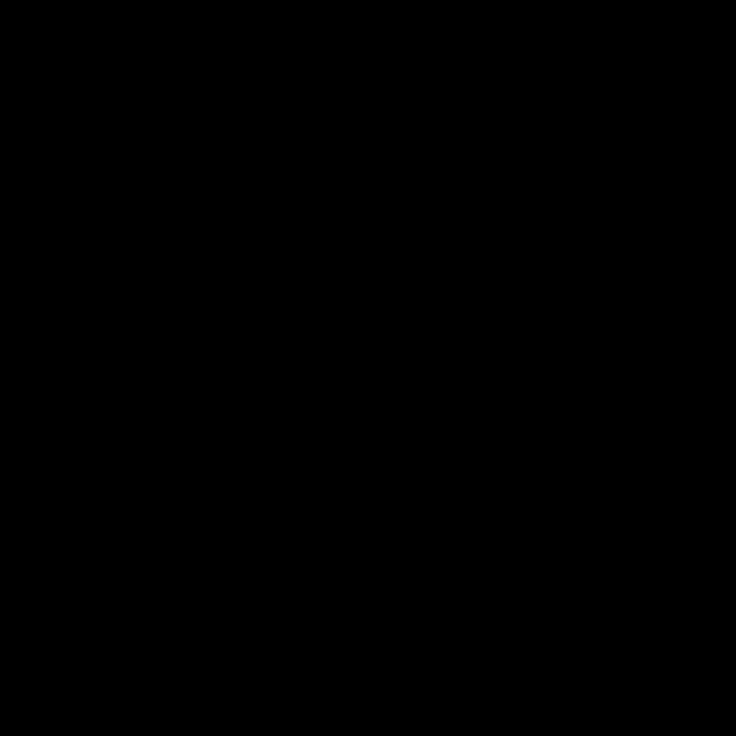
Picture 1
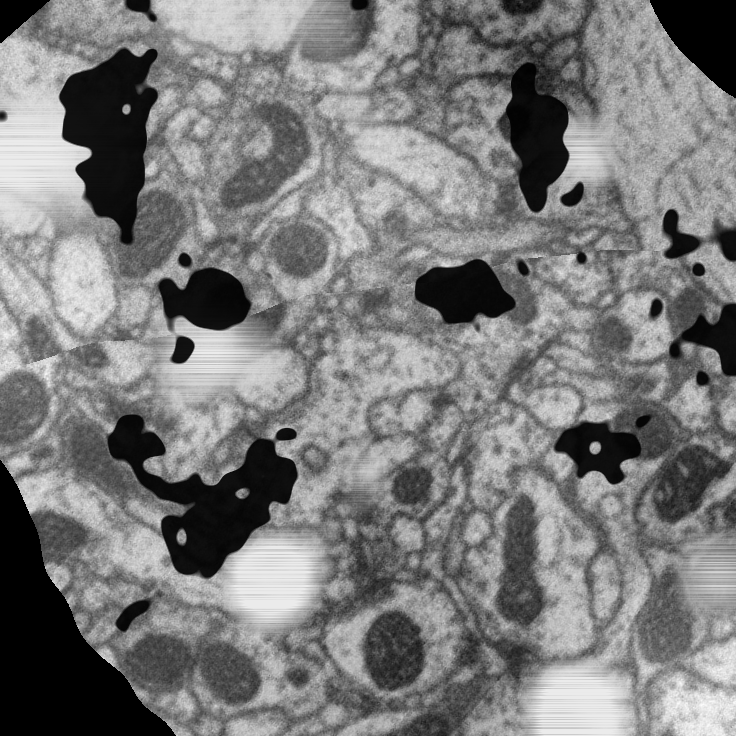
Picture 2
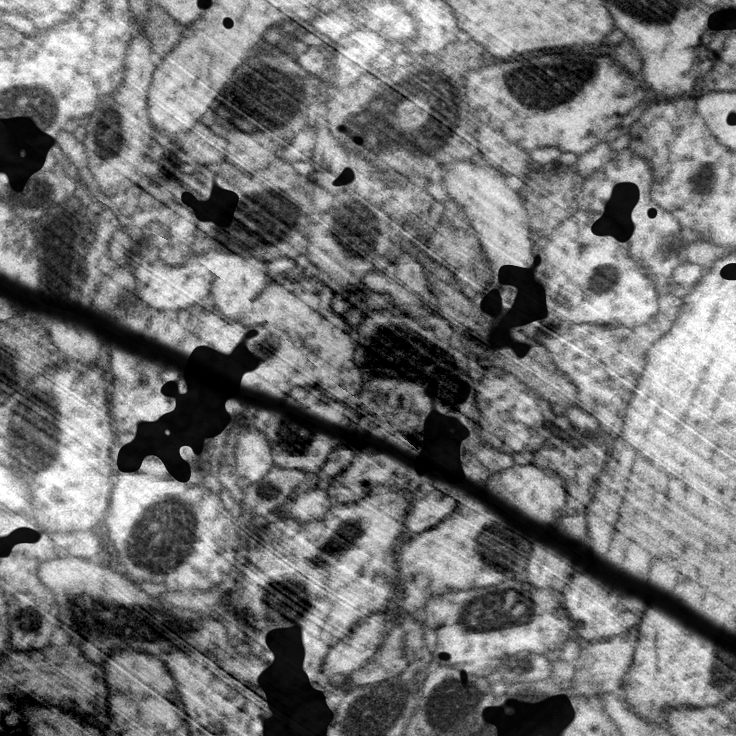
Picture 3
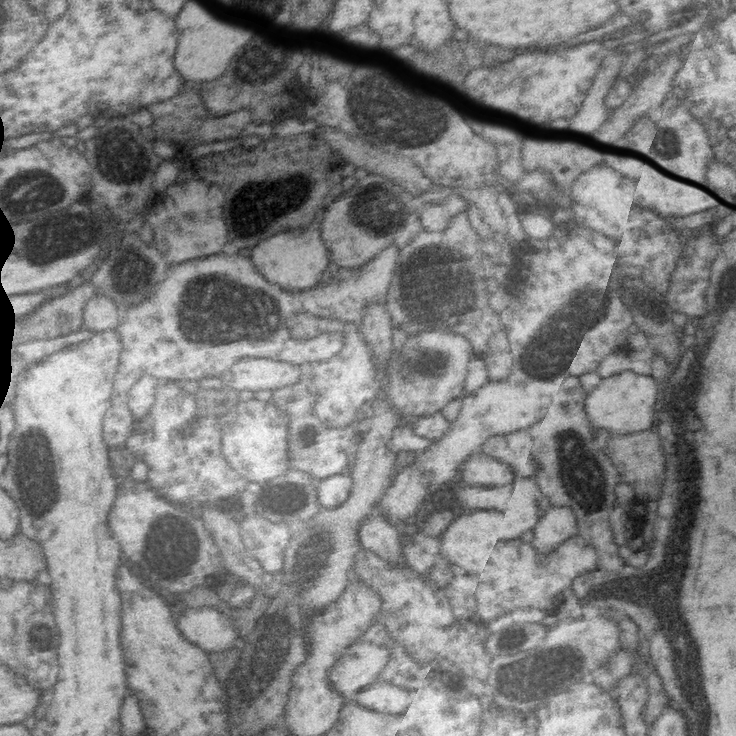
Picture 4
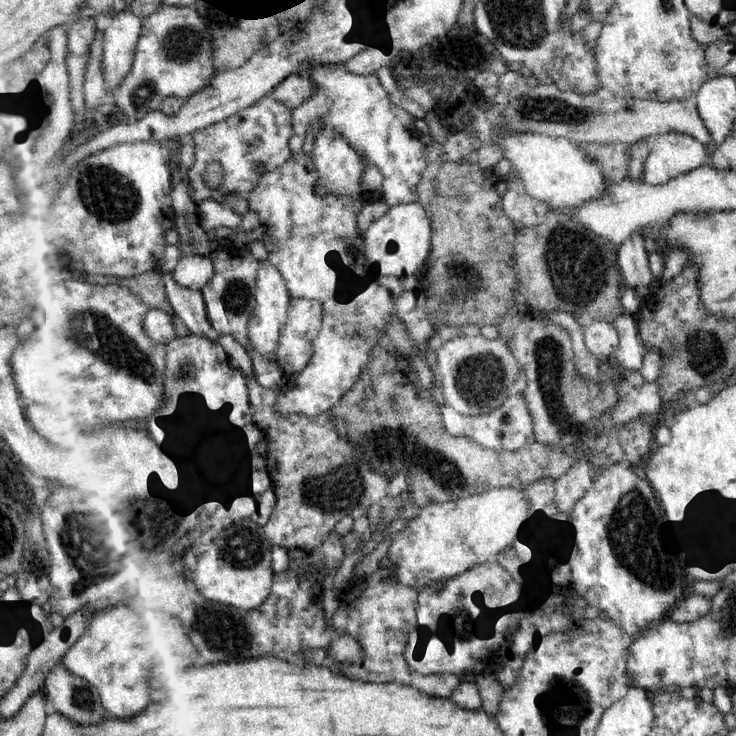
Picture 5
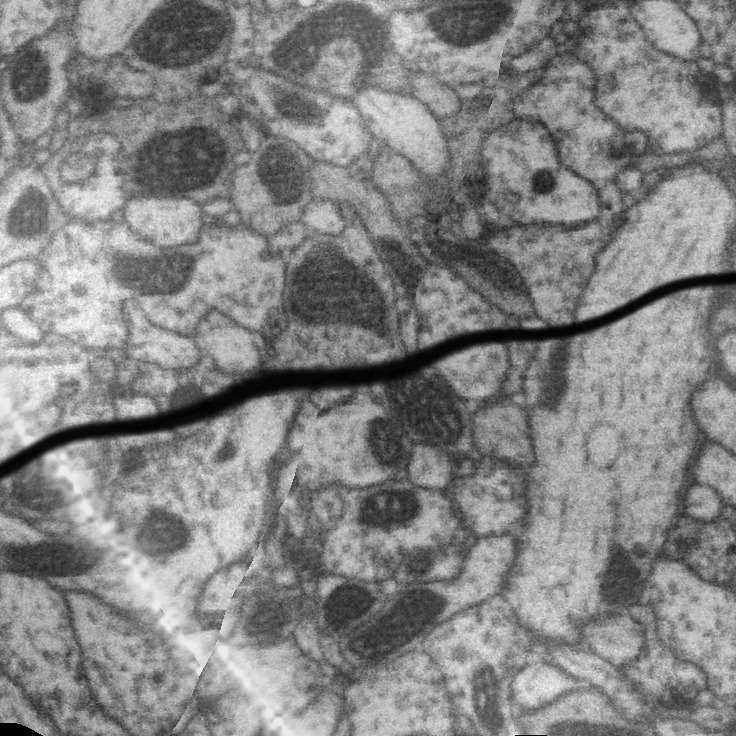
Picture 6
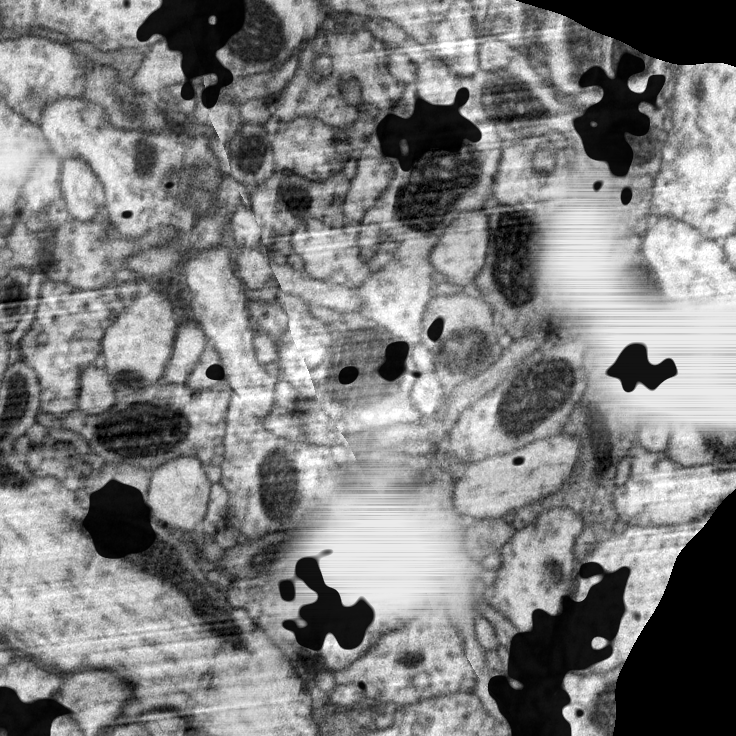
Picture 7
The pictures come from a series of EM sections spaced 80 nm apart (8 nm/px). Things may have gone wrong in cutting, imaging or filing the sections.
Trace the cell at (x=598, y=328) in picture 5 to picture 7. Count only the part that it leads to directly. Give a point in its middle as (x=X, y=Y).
(x=653, y=437)

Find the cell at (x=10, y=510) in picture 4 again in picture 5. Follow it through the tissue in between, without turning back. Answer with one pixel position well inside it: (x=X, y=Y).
(x=119, y=39)

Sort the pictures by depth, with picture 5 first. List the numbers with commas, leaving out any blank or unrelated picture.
5, 2, 3, 6, 7, 4

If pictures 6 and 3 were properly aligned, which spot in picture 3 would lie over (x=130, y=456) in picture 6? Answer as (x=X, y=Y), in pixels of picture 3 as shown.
(x=254, y=533)

